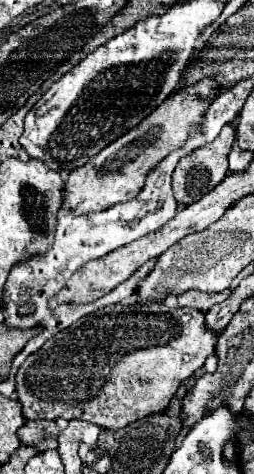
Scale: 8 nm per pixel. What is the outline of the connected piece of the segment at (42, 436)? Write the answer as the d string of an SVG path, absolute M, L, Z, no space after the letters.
M28 421L24 427L20 427L18 437L24 445L36 445L38 453L50 451L58 447L58 425L54 421Z

